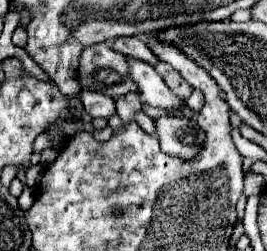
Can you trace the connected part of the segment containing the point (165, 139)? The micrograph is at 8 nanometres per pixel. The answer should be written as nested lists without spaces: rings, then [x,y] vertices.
[[[161,116],[155,120],[157,138],[161,148],[169,156],[181,156],[191,160],[201,150],[205,134],[195,120],[185,120],[177,116]]]

